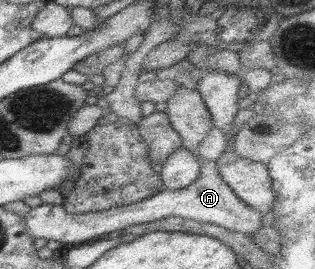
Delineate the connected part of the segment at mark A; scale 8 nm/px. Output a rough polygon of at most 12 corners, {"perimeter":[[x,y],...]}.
{"perimeter":[[204,160],[198,178],[144,201],[69,214],[30,209],[26,234],[76,246],[169,217],[253,236],[262,213]]}

